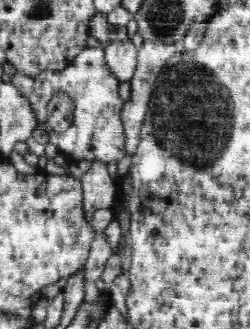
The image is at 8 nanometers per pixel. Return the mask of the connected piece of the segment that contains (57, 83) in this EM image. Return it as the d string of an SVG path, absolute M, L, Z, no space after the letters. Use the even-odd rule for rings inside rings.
M87 46L71 59L63 69L43 69L34 76L32 93L28 97L35 125L41 125L47 132L49 143L55 145L67 164L103 160L105 164L120 162L125 156L125 136L121 126L122 97L117 91L118 79L111 73L104 58L103 46L99 48ZM56 93L63 93L75 104L75 117L71 127L63 133L55 131L47 121L48 105Z

